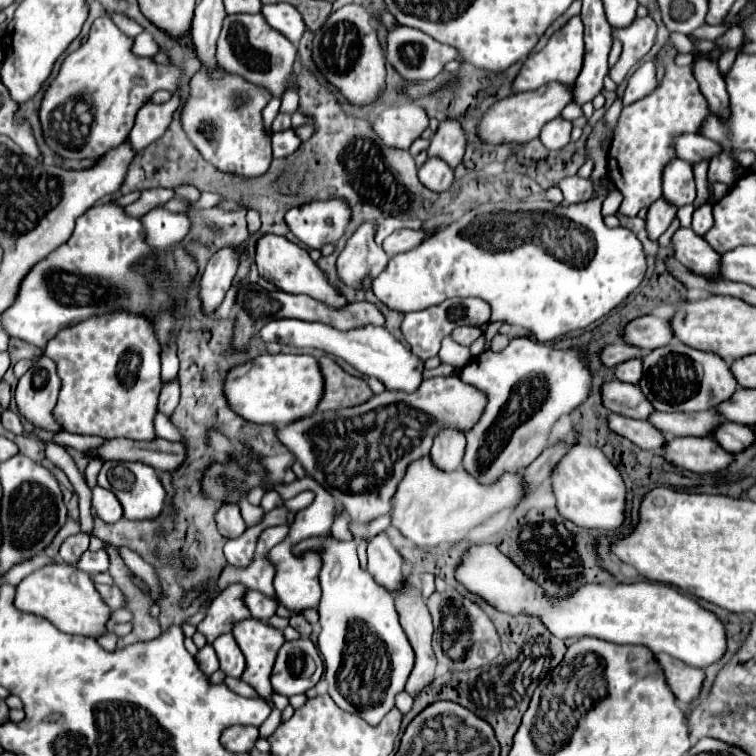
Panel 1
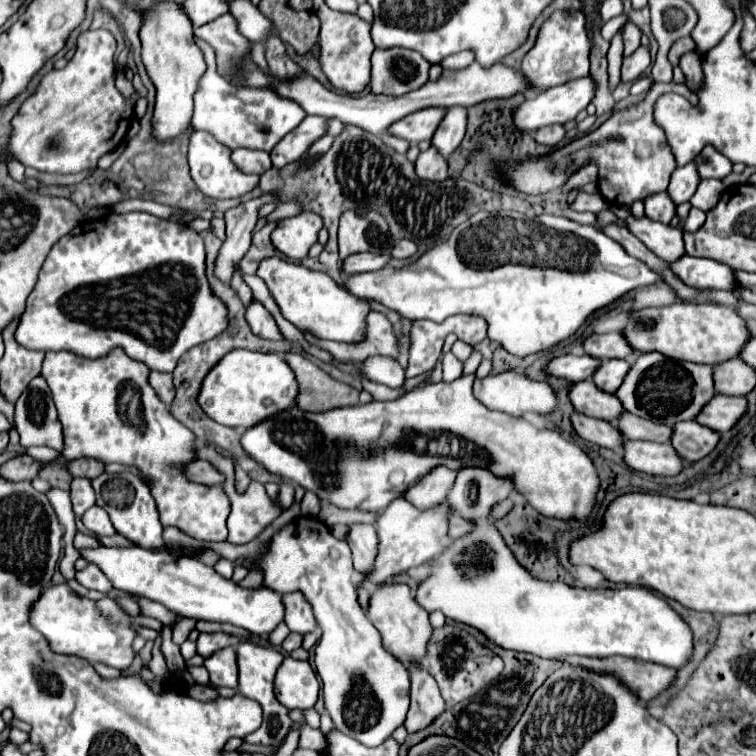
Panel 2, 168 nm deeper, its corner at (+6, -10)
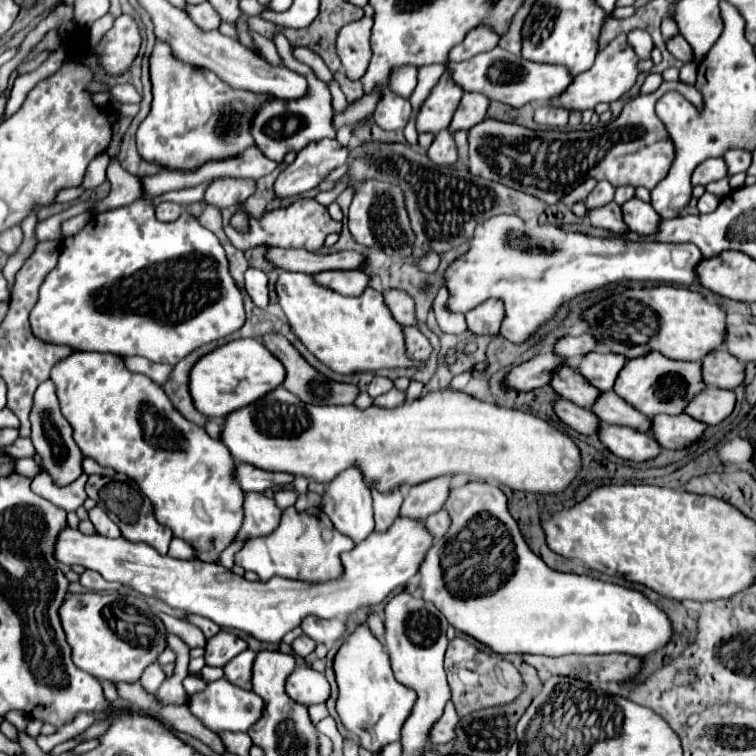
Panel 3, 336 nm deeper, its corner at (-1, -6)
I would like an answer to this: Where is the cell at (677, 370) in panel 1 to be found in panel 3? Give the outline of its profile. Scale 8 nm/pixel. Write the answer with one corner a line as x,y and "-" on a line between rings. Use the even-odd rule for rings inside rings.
648,352
646,356
626,360
626,364
614,384
614,392
622,400
626,400
638,412
642,412
650,418
656,414
684,412
686,404
702,390
704,390
704,380
702,380
702,368
698,362
670,360
670,358
662,356
660,352

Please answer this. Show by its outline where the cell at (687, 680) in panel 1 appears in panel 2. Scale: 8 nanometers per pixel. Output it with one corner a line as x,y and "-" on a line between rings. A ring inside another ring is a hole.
569,656
565,662
573,666
585,666
597,672
611,672
643,700
651,702
661,692
665,692
677,678
677,670
651,664
635,658
623,658
623,656
609,656
609,658
583,658
583,656

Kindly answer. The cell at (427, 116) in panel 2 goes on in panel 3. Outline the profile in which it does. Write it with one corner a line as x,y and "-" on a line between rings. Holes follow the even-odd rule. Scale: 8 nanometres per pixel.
446,72
440,78
440,82
434,86
430,96
420,108
418,120
416,120
416,130
418,132
440,132
450,126
450,120
460,104
462,98
462,88
454,84
454,80
446,80

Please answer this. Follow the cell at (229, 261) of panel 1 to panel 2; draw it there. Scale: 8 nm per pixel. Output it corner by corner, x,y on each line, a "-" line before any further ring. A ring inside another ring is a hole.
261,196
225,212
227,238
221,244
221,250
215,260
215,276
219,278
219,282
223,284
231,282
235,274
235,266
239,266
241,258
247,254
251,246
251,232
257,222
257,210
259,206
271,200
273,200
271,196

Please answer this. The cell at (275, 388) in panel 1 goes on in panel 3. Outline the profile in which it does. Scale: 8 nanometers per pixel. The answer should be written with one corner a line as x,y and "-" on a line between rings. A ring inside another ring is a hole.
240,338
230,340
224,346
218,346
216,350
202,356
192,372
190,372
190,396
194,400
194,408
209,417
205,426
206,432
214,439
220,439
224,429
224,419
230,412
262,398
270,390
282,384
286,376
286,370
278,358
274,358
266,346
256,338

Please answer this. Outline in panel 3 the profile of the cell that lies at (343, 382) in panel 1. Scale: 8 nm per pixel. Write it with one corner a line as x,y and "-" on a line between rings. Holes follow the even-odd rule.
266,334
262,336
262,344
284,364
286,368
286,380
282,382
282,386
292,392
294,396
298,396
302,402
306,404
338,404
338,406
344,406
344,404
352,404
354,398
358,396
358,388
354,384
338,384
338,382
332,382
328,378
324,378
322,374
318,374
300,354
298,350
280,334

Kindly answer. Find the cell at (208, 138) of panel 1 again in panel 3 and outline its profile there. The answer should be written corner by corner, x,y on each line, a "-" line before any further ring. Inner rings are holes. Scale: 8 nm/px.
220,178
210,184
206,190
206,204
216,208
230,208
236,204
242,204
248,196
252,196
256,190
254,180
246,178

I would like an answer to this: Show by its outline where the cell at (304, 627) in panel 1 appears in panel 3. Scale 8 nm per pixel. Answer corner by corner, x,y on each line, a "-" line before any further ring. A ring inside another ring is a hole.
300,636
300,638
296,638
294,642
292,642
292,648
294,648
294,652
298,654
298,656
302,656
302,658
306,658
308,654
312,654
314,652
314,648
316,648
316,642
314,640
310,640
308,636

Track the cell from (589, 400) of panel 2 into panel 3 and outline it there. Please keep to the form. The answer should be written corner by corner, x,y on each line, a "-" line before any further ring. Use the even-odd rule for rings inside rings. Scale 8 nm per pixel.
560,364
552,378
550,378
550,386
554,388
554,392
566,400
572,400
574,404
582,406
582,408
590,408
594,404
594,400
598,398
598,390
588,384
576,370
572,370
572,366
568,364

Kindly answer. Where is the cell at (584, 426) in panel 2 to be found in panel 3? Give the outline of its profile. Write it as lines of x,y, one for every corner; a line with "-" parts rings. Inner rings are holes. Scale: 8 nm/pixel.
560,398
554,402
554,412
564,424
568,424
570,428
574,428
580,434
596,434
598,432
598,418
588,408
580,408
580,406
572,404
570,400

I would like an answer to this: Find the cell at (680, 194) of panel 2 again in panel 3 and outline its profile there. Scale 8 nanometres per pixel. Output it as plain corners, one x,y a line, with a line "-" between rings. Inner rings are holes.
708,158
704,160
692,174
692,184
710,184
714,180
722,180
722,178
728,178
728,172
726,172
726,162
722,158

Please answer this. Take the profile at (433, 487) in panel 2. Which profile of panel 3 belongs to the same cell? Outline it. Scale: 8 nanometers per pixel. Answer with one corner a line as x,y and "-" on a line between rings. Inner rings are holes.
440,476
412,486
404,498
400,516
424,522
430,514
442,510
446,496
450,492
450,480
450,476

